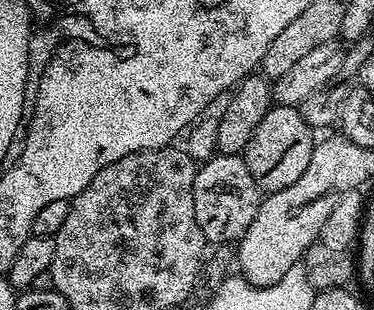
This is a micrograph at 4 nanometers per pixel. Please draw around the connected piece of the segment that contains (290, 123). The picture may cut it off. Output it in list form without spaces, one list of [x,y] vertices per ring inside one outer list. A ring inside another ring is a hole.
[[[274,104],[270,106],[267,116],[259,120],[259,128],[255,128],[255,133],[251,135],[243,152],[247,172],[251,172],[262,193],[282,191],[303,176],[307,164],[311,164],[314,145],[315,131],[307,124],[307,120],[303,120],[300,109]]]

